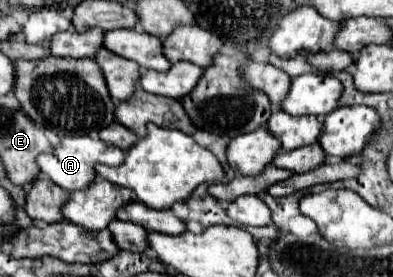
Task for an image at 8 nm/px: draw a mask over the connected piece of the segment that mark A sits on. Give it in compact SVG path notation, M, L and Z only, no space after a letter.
M64 136L60 140L60 146L56 146L52 152L48 154L40 154L36 158L38 168L42 174L46 174L54 184L58 184L64 190L80 190L86 188L92 180L94 180L94 164L108 164L108 166L118 166L118 162L122 162L124 158L124 150L102 142L98 136Z

